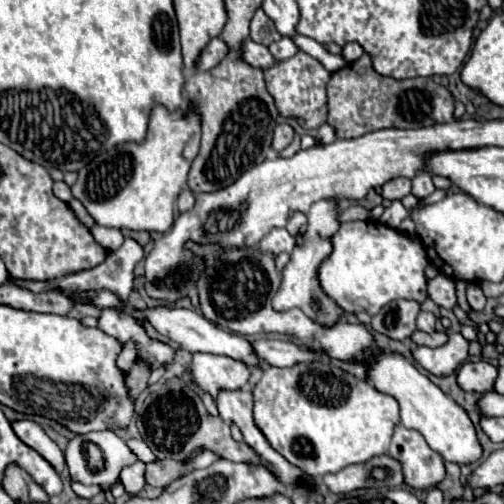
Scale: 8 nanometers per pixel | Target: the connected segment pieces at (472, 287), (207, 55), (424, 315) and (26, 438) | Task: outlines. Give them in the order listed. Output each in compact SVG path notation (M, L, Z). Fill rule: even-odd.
M469 284L467 286L467 300L469 300L469 304L471 304L473 310L483 310L483 306L485 306L483 290L477 284Z
M213 38L213 40L209 42L209 46L203 50L197 68L199 68L199 70L211 70L211 68L215 68L217 64L221 64L227 54L229 54L227 44L225 44L221 38Z
M419 312L417 330L423 330L423 332L431 334L431 332L435 332L435 322L437 322L437 318L431 312Z
M19 420L11 424L15 434L33 450L37 450L57 472L65 470L65 458L63 452L59 450L59 446L45 434L45 430L35 424L33 420Z

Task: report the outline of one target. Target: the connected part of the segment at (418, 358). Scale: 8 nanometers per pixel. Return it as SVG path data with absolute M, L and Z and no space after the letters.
M451 334L449 342L439 348L417 346L413 350L413 360L433 376L449 376L469 358L469 342L461 334Z

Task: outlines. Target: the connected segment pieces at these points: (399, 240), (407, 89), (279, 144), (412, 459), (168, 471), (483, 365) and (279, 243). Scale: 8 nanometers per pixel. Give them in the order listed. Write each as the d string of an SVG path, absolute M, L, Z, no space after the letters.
M343 222L333 236L333 254L319 268L321 288L345 310L377 314L385 304L405 298L423 302L427 298L427 256L413 236L393 230L381 222Z
M369 54L331 74L327 84L329 118L339 138L359 138L381 128L423 128L453 120L453 96L431 78L395 80L373 70Z
M277 124L275 128L275 138L273 138L273 148L279 152L283 148L287 148L291 144L295 136L295 130L291 128L291 124Z
M395 426L389 456L401 462L405 484L415 490L429 490L445 480L445 464L441 456L429 448L417 430Z
M159 460L155 464L147 464L145 480L151 486L167 486L171 480L177 480L181 476L183 462L175 460Z
M465 362L461 366L461 372L457 372L457 382L467 392L491 392L493 382L497 380L497 368L489 362Z
M273 228L255 248L257 250L265 250L265 252L271 252L273 256L281 254L281 252L291 252L293 246L295 246L295 238L285 230L285 228Z

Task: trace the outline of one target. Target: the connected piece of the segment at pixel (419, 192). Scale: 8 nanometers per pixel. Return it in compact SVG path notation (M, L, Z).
M421 172L413 178L413 188L411 188L411 194L415 194L419 200L421 198L427 198L429 194L435 192L435 186L431 182L431 174L429 172Z

